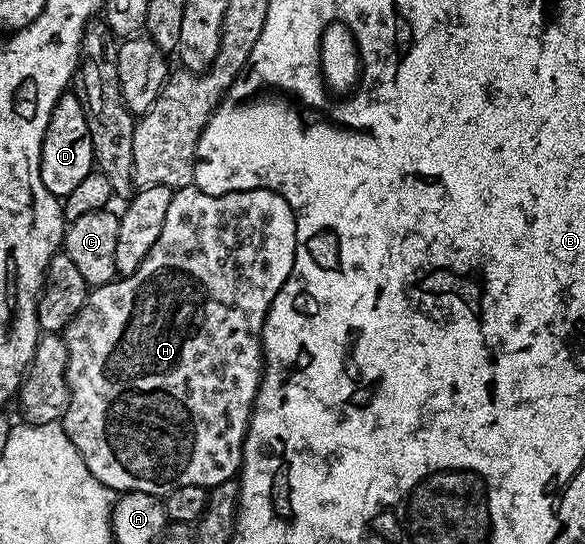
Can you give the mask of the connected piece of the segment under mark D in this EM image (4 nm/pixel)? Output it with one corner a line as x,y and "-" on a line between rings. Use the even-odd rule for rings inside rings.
66,93
55,101
55,109
51,109
51,121
45,130
41,146
41,176
43,185
58,197
71,193
94,170
93,150
91,149
91,133
87,133
87,117
85,106
81,104
80,94

